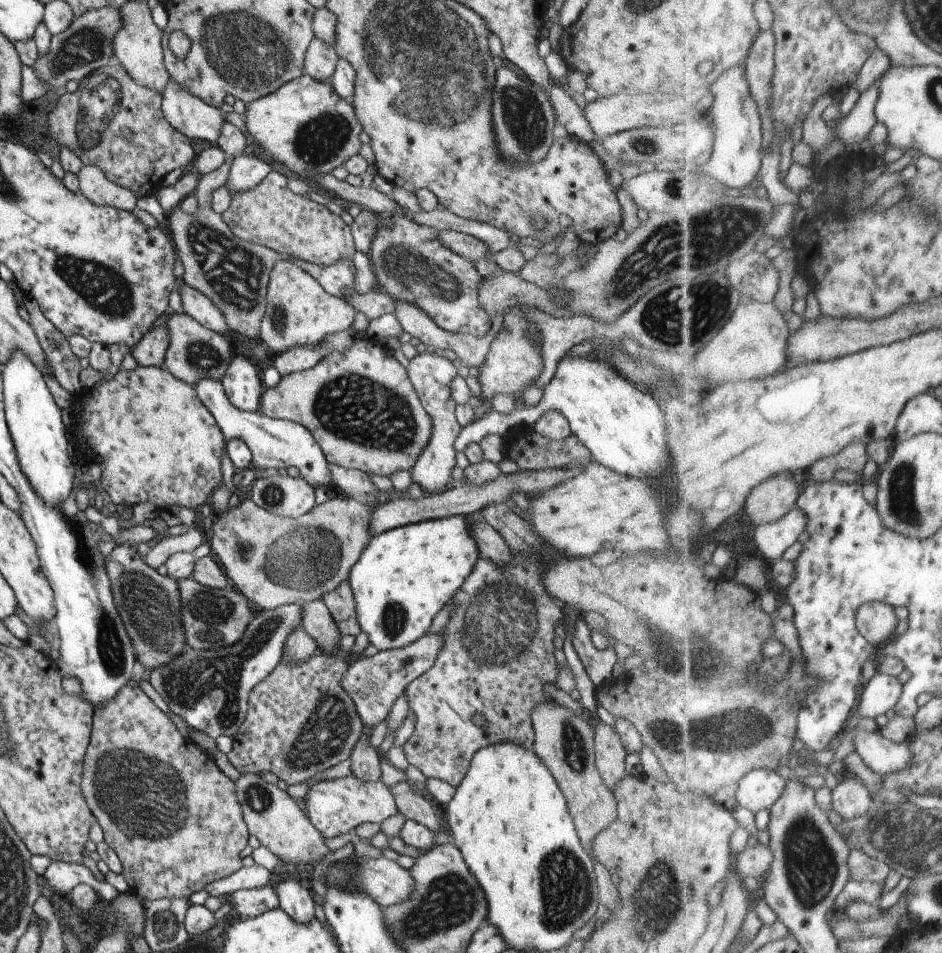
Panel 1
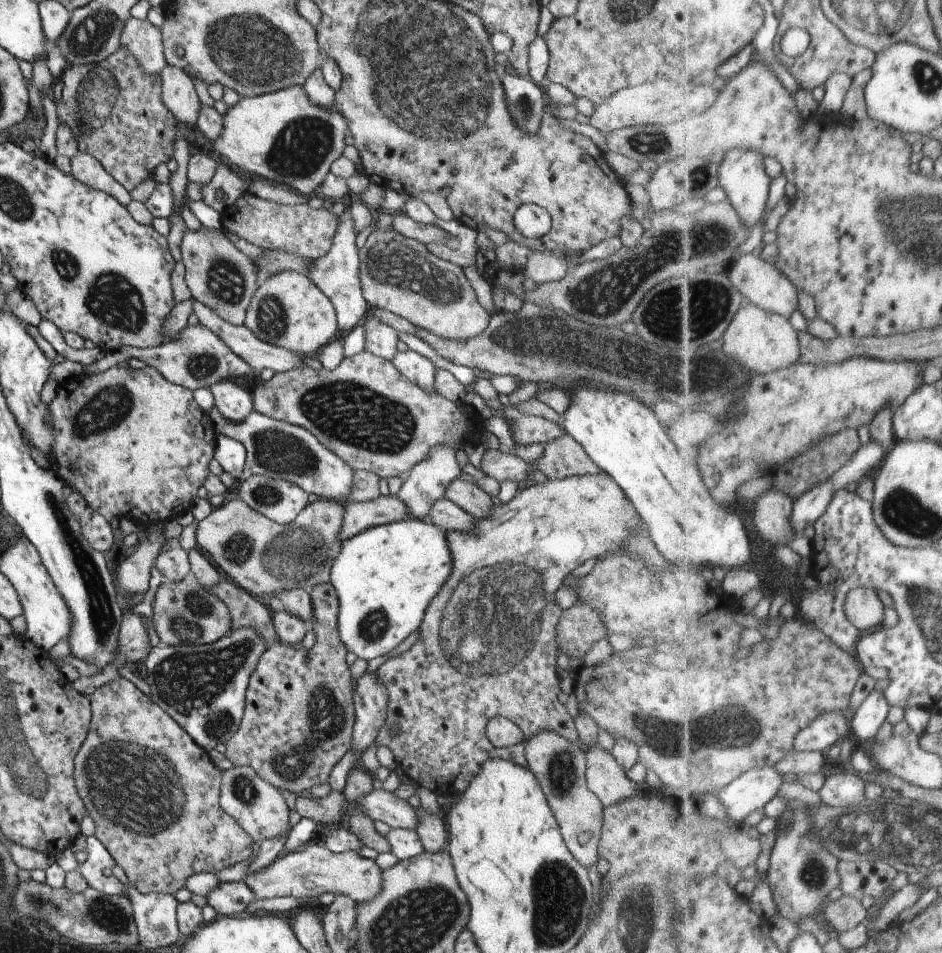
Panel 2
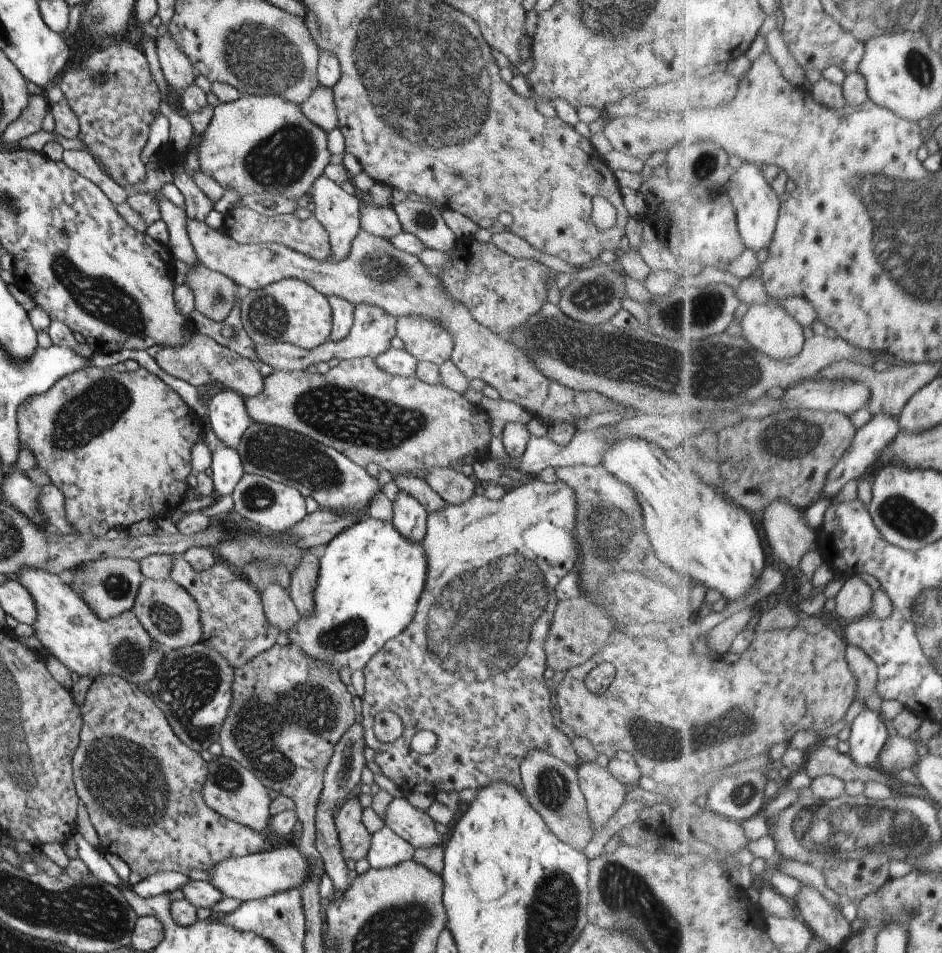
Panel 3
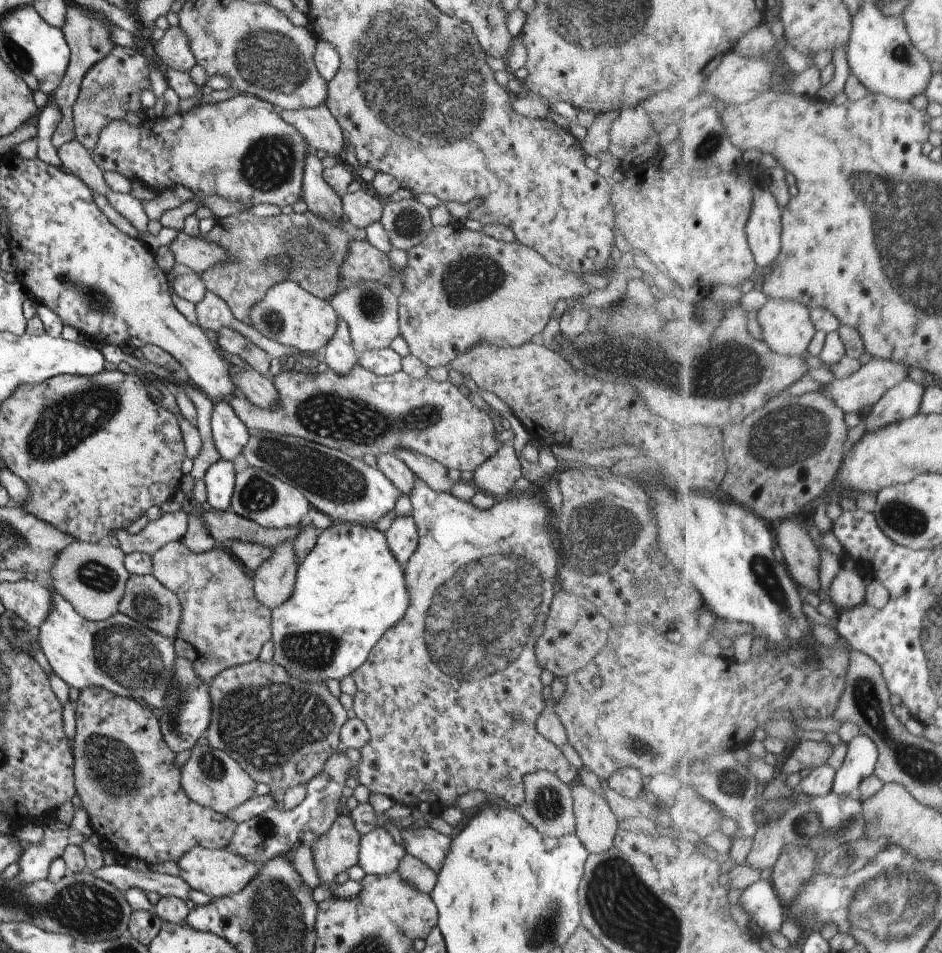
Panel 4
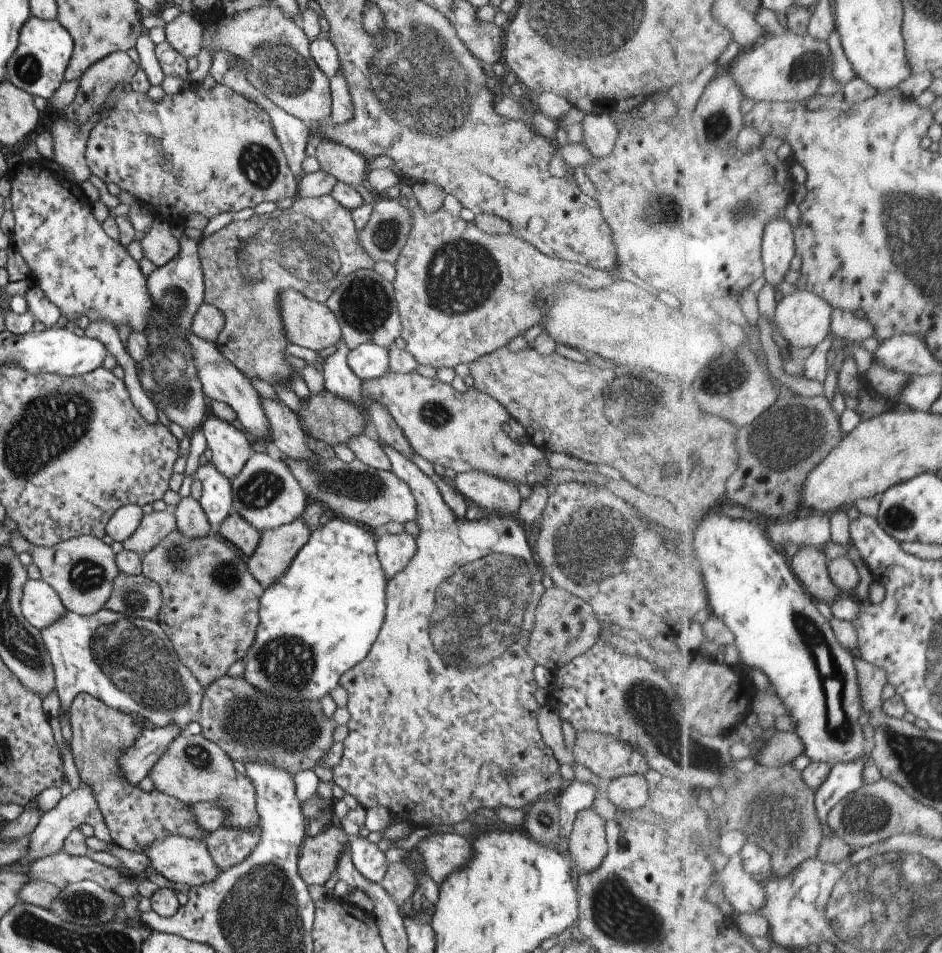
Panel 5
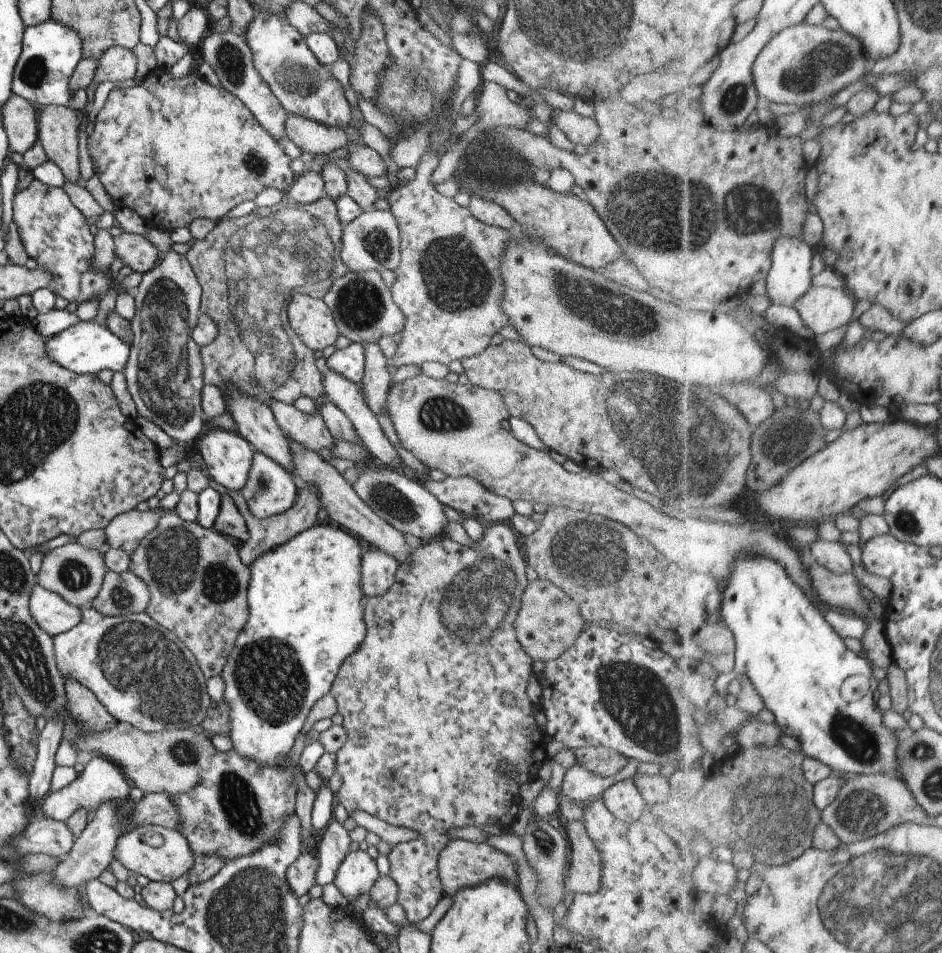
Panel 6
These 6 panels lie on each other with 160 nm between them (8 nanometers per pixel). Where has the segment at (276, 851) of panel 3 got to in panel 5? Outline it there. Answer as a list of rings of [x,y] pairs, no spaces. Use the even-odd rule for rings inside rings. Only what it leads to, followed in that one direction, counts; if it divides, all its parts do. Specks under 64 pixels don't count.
[[[171,835],[161,839],[160,841],[153,841],[142,853],[151,862],[149,870],[155,870],[163,878],[187,886],[189,888],[201,886],[211,882],[220,872],[220,868],[213,862],[207,850],[206,844],[203,840],[188,839],[185,837],[178,837]]]

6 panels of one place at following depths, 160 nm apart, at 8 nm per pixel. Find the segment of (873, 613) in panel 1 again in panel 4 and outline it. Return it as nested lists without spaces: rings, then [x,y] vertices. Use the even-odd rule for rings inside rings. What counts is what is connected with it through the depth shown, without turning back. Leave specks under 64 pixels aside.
[[[846,563],[831,585],[830,592],[826,597],[832,600],[839,610],[851,610],[866,604],[865,592],[867,592],[865,580],[852,566]]]

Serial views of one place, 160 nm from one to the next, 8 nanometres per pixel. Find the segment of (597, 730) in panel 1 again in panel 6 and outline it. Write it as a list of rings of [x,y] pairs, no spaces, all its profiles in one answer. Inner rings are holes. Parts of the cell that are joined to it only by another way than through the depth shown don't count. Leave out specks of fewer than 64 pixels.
[[[571,820],[565,830],[569,849],[563,884],[565,895],[570,897],[575,894],[594,894],[600,880],[599,854],[593,842],[587,838],[580,820]]]

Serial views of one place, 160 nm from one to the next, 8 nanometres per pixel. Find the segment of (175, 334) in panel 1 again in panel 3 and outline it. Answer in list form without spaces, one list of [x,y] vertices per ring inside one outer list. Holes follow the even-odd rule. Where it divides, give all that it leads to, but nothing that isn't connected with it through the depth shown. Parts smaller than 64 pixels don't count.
[[[205,335],[193,336],[182,345],[167,345],[156,352],[153,360],[163,372],[191,386],[201,387],[207,382],[219,382],[221,386],[236,392],[243,399],[258,395],[264,383],[257,363],[221,346]]]

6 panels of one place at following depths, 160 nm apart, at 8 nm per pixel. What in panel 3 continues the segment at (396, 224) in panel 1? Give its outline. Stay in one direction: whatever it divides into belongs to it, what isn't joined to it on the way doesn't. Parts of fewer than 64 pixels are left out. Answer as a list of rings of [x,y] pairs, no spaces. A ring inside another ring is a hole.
[[[186,219],[186,231],[189,242],[193,247],[193,252],[203,266],[228,276],[233,282],[239,286],[245,286],[249,290],[263,288],[265,285],[280,279],[299,279],[312,286],[324,297],[335,295],[350,303],[375,305],[396,318],[413,315],[434,321],[443,329],[446,329],[452,336],[452,351],[449,359],[468,380],[473,378],[483,380],[484,384],[495,388],[499,398],[522,406],[533,417],[541,421],[543,425],[550,426],[553,422],[573,424],[574,417],[587,417],[595,413],[610,410],[622,411],[624,409],[623,406],[618,406],[599,393],[568,389],[558,385],[553,380],[545,378],[536,370],[532,361],[523,355],[517,347],[509,344],[503,336],[493,334],[488,328],[479,325],[463,305],[455,303],[453,299],[450,299],[450,296],[446,295],[442,282],[439,280],[435,270],[425,267],[419,261],[417,255],[396,249],[391,244],[391,241],[388,241],[386,238],[375,236],[360,229],[357,236],[351,241],[349,254],[342,261],[332,263],[327,260],[316,261],[315,259],[310,259],[307,255],[279,243],[240,245],[233,239],[230,239],[225,232],[213,230],[204,221],[199,222],[195,219]]]

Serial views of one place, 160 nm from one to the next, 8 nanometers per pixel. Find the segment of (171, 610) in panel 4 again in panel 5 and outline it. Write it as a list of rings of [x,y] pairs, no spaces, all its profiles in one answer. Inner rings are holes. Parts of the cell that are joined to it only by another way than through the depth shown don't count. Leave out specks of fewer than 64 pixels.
[[[119,573],[112,582],[104,608],[114,613],[156,622],[161,604],[157,583],[141,575]]]

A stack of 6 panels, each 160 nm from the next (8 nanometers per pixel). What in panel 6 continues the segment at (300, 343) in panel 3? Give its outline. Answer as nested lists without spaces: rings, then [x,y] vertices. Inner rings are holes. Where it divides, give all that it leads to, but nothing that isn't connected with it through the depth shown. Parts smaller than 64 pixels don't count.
[[[295,293],[286,304],[288,326],[312,352],[334,346],[338,333],[329,308],[321,299]]]

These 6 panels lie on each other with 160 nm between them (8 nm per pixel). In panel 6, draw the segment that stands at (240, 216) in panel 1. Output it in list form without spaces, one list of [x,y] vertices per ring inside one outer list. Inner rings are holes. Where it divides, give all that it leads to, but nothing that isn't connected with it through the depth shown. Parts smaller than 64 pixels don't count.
[[[326,196],[319,198],[317,201],[309,204],[295,204],[293,202],[281,202],[278,206],[271,207],[255,207],[247,216],[240,218],[226,219],[222,218],[215,222],[213,229],[203,238],[196,240],[185,253],[185,258],[189,262],[189,266],[193,270],[193,274],[197,278],[201,290],[199,310],[200,313],[209,316],[213,320],[217,328],[217,337],[211,344],[200,348],[200,356],[202,361],[202,380],[204,384],[211,385],[219,389],[222,394],[227,394],[227,388],[234,388],[233,392],[239,392],[241,396],[252,397],[253,400],[262,400],[265,406],[269,406],[266,402],[267,397],[273,397],[277,402],[296,404],[305,399],[312,401],[317,396],[322,396],[322,372],[319,372],[315,366],[315,356],[313,352],[308,350],[300,341],[295,332],[288,326],[286,316],[286,304],[295,293],[303,293],[304,296],[322,299],[333,282],[348,272],[345,265],[338,260],[338,241],[341,240],[341,228],[337,220],[337,210],[333,199]]]

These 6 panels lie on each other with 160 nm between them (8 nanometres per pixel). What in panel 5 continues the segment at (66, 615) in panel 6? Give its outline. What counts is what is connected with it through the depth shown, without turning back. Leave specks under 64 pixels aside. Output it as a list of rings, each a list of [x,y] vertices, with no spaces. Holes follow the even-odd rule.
[[[28,578],[21,587],[20,609],[23,618],[37,630],[54,623],[66,611],[45,581]]]

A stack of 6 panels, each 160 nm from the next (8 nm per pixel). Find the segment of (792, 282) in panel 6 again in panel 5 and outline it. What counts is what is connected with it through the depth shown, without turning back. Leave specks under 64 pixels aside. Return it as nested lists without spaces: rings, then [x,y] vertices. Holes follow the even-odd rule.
[[[779,218],[765,226],[762,257],[765,264],[765,278],[774,290],[784,281],[791,268],[791,260],[797,256],[796,230],[789,220]]]

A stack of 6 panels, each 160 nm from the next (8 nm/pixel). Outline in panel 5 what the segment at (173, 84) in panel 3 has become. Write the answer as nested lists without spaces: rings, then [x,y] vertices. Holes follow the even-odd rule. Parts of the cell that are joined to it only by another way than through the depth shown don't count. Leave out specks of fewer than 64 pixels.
[[[194,10],[179,13],[164,27],[165,41],[186,60],[191,56],[198,57],[202,47],[201,18]]]

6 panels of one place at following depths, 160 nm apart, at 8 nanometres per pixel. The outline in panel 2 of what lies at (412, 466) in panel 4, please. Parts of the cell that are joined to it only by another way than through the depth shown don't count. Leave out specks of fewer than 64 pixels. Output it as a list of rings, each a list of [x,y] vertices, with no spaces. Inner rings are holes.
[[[459,476],[447,485],[444,498],[468,512],[475,519],[489,517],[496,505],[495,500],[484,491],[461,480]]]

